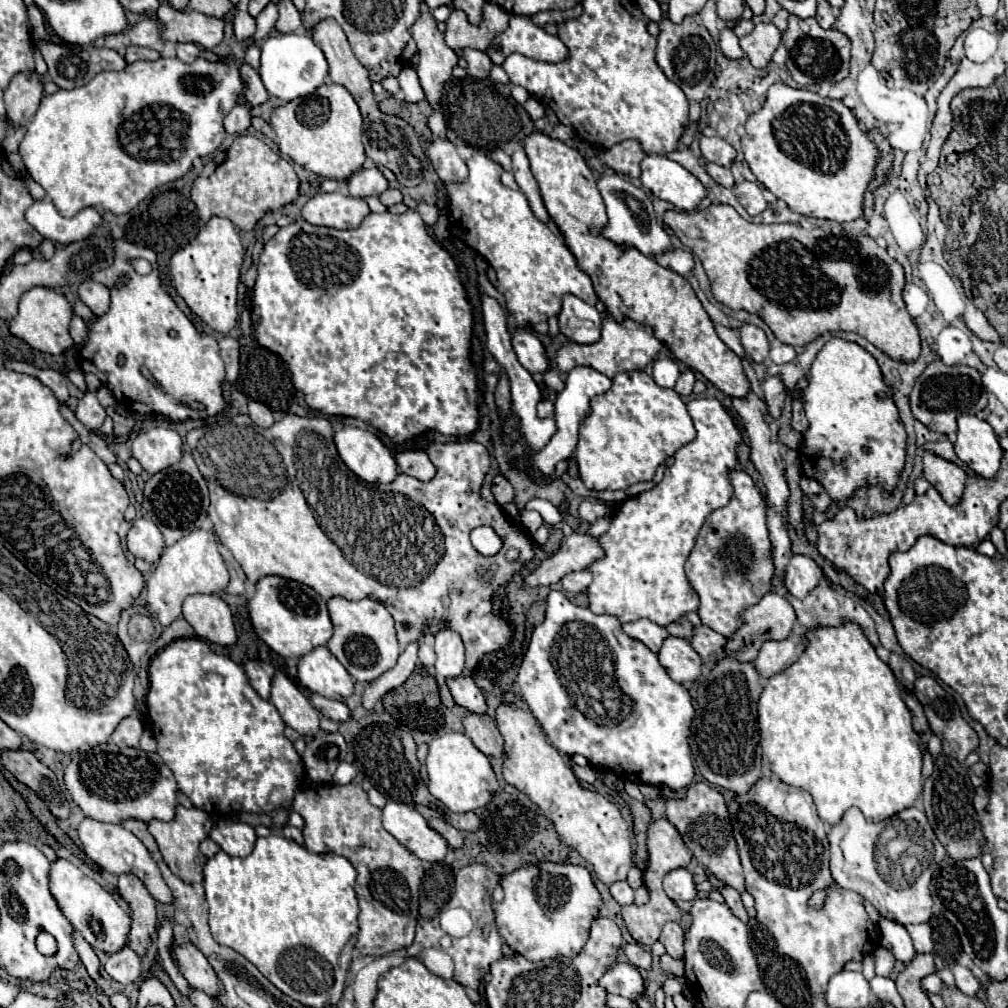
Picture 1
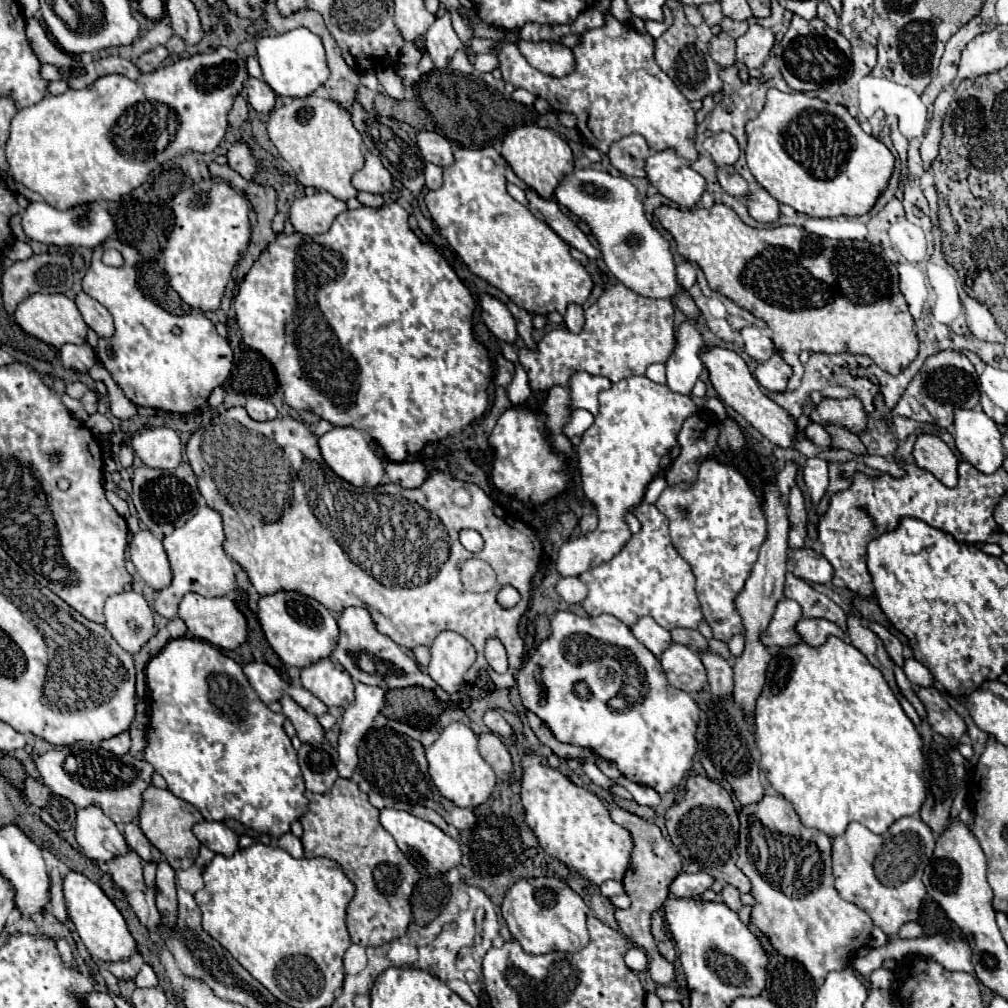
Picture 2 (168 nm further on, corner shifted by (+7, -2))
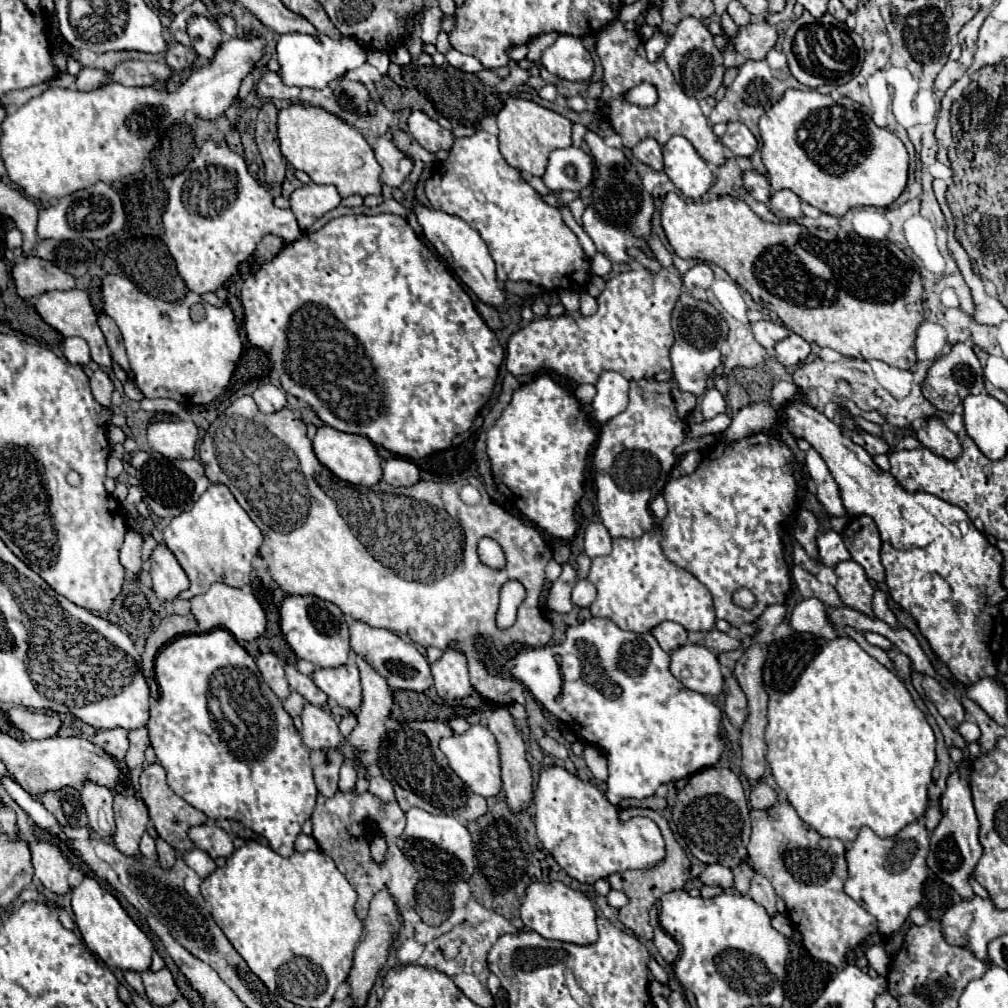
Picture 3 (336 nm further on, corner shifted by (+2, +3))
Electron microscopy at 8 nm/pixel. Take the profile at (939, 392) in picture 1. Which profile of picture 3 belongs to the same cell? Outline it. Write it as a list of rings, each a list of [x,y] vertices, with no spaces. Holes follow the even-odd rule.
[[[955,344],[949,354],[935,360],[929,368],[927,386],[943,396],[947,412],[963,412],[963,398],[969,394],[979,394],[983,384],[983,368],[967,344]]]

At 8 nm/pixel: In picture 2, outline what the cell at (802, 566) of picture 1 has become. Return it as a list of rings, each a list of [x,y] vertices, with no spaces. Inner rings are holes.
[[[794,549],[792,551],[794,577],[802,577],[810,583],[830,583],[832,565],[812,549]]]

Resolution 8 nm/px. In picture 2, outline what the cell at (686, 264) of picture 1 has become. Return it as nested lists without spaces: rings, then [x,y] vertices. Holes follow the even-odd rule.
[[[684,261],[684,263],[676,265],[676,271],[678,271],[678,283],[684,289],[690,289],[696,283],[696,269],[690,261]]]

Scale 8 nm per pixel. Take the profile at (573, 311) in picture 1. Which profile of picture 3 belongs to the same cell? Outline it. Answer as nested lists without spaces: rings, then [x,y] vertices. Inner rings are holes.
[[[587,292],[581,294],[581,314],[583,316],[589,316],[589,314],[595,314],[597,312],[597,300],[593,296],[589,296]]]

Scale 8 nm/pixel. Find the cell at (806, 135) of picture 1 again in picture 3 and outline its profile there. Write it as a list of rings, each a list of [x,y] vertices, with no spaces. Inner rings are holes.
[[[787,90],[785,96],[759,120],[763,138],[761,156],[773,190],[791,190],[803,202],[831,216],[845,216],[855,206],[891,206],[907,186],[909,154],[903,142],[889,130],[873,124],[861,106],[849,98],[833,100],[817,90]]]

